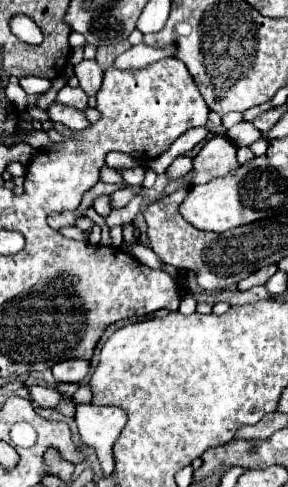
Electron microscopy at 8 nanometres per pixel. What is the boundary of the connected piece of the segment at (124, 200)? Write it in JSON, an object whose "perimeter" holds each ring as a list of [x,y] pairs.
{"perimeter":[[[123,187],[123,189],[117,189],[115,193],[109,195],[109,205],[111,205],[113,209],[121,209],[121,207],[125,207],[133,197],[135,197],[135,195],[133,195],[131,187]]]}

